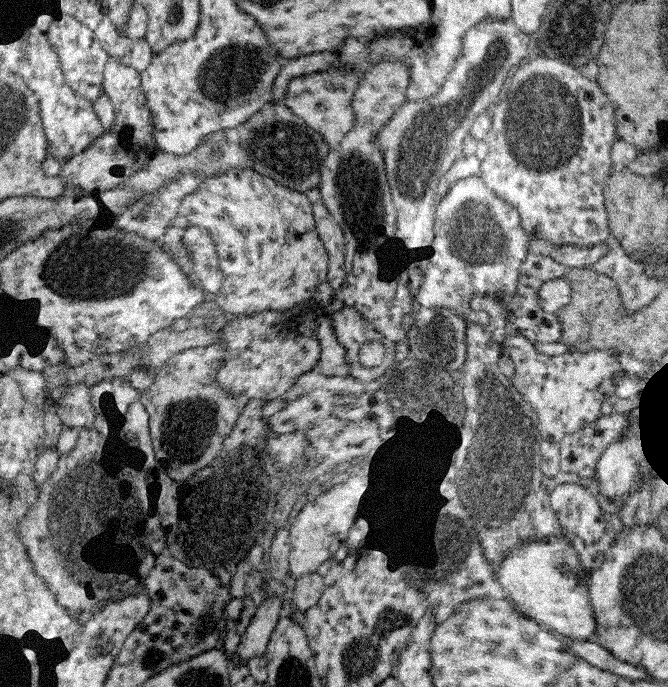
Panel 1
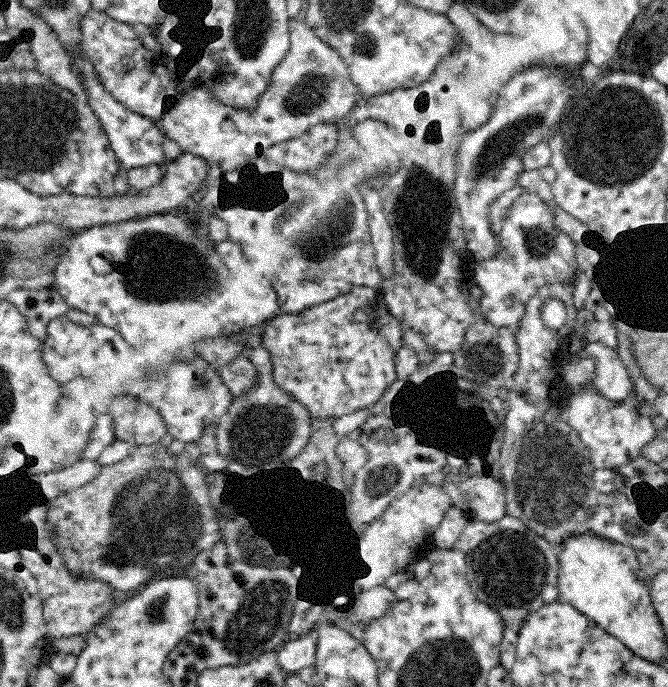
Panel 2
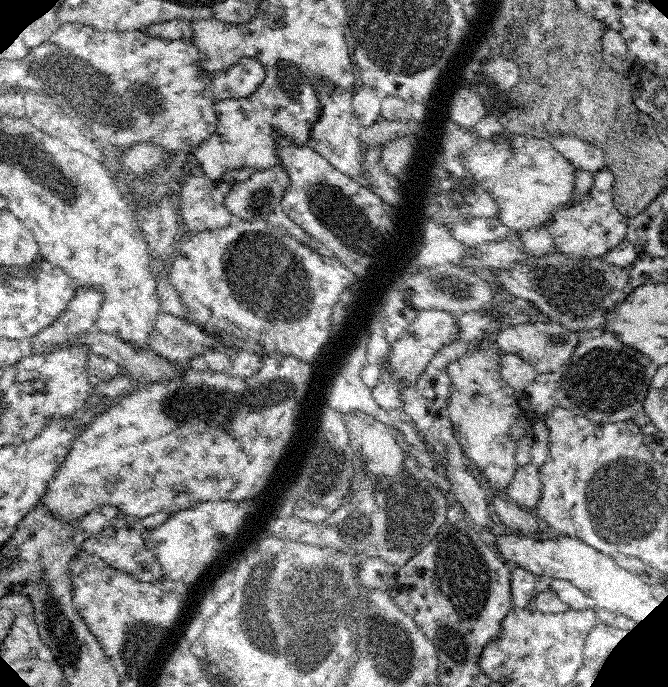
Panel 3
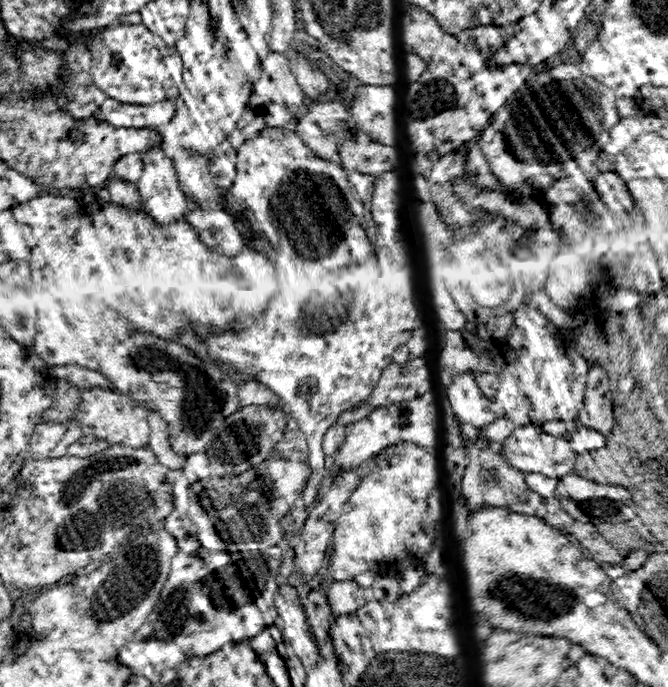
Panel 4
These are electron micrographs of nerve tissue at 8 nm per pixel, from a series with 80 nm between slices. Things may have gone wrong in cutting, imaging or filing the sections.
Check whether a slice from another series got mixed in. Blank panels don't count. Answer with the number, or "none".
none

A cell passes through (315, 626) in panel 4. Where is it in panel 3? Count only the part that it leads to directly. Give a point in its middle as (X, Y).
(511, 515)

